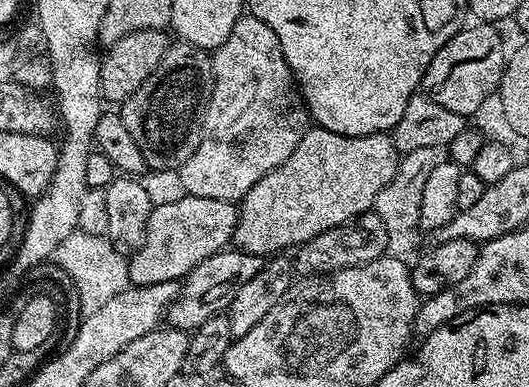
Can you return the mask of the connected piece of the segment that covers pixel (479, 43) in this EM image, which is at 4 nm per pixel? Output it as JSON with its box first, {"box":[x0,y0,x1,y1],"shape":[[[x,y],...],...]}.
{"box":[421,24,505,116],"shape":[[[491,24],[472,25],[464,25],[439,49],[437,56],[433,56],[429,68],[425,68],[421,87],[428,98],[437,100],[437,104],[449,108],[449,112],[464,116],[477,113],[486,104],[487,97],[498,91],[505,65],[503,38],[494,30],[496,27]]]}

